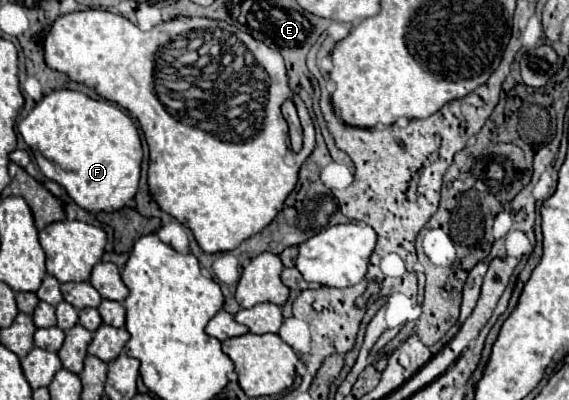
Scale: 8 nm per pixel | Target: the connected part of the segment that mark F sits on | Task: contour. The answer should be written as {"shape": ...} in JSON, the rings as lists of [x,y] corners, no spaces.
{"shape":[[[55,90],[17,126],[33,150],[39,170],[67,190],[71,200],[89,212],[121,210],[137,192],[141,172],[141,138],[133,120],[115,104],[93,100],[83,92]]]}

